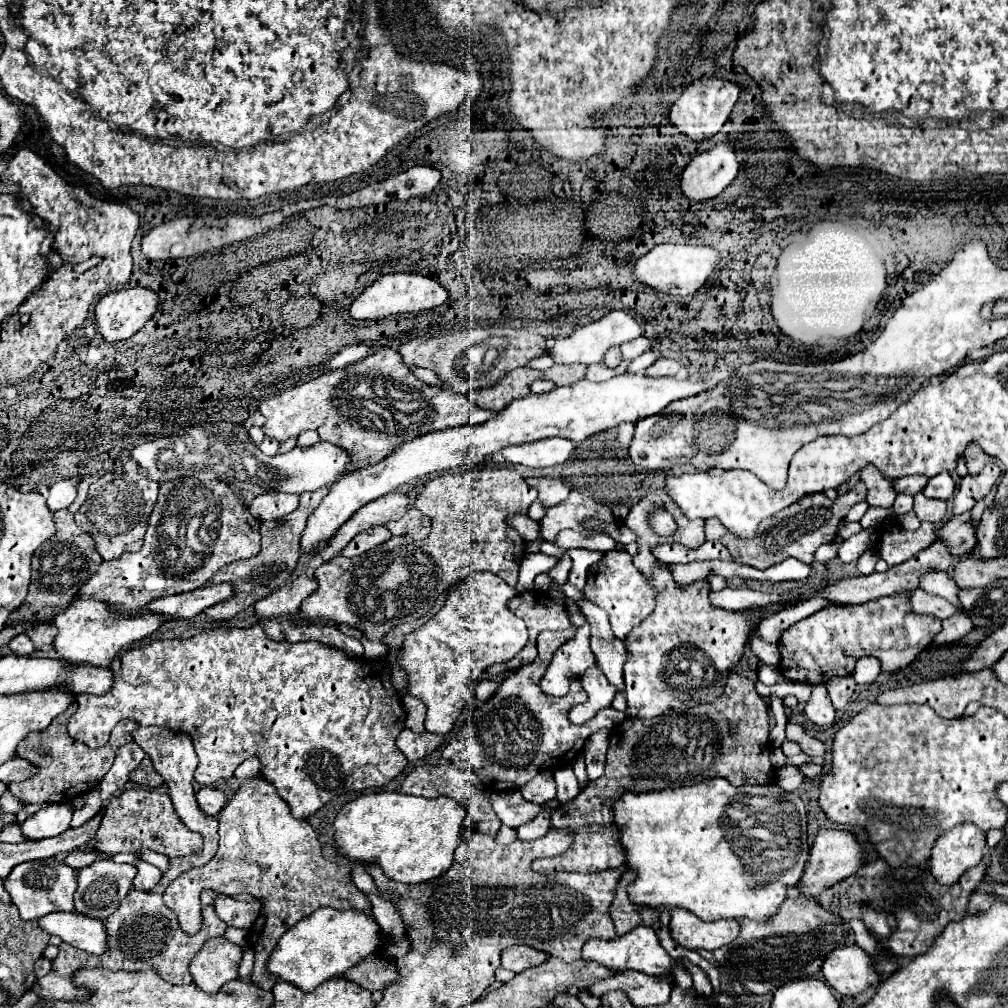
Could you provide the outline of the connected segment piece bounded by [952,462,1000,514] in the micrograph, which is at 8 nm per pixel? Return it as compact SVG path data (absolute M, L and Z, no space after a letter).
M988 462L978 474L966 474L960 482L960 492L954 496L954 514L964 514L974 508L978 500L982 500L990 488L996 484L1000 476L1000 468L994 462Z

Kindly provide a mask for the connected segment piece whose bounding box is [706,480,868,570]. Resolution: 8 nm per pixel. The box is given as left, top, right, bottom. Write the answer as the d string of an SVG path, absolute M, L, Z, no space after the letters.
M860 480L852 490L848 490L846 494L838 496L836 500L830 500L826 498L824 494L812 494L812 496L804 496L802 500L798 500L796 504L784 508L782 512L778 512L776 516L764 520L760 524L760 532L756 532L756 536L752 540L740 540L736 536L732 536L722 524L720 520L716 518L710 518L706 520L706 540L716 540L716 542L722 542L732 558L738 562L738 564L748 564L748 566L754 566L754 568L768 568L768 566L774 566L790 556L794 556L796 560L800 562L806 562L810 564L814 560L814 552L820 544L826 544L830 540L836 538L836 532L838 532L838 526L840 522L844 520L844 516L848 514L848 510L860 502L860 500L866 500L866 484Z

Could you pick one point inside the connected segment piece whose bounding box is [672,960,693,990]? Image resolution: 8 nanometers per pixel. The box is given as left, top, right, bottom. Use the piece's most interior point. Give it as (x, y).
(683, 979)

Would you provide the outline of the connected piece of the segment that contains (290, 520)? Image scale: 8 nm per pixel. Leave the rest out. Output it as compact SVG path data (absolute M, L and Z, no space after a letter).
M316 490L316 492L302 492L300 494L300 504L294 512L290 512L288 516L280 518L280 520L272 520L272 522L262 522L262 550L258 556L250 558L250 560L236 560L224 568L220 568L212 582L234 582L236 584L236 596L232 596L232 600L224 600L220 604L214 604L210 608L204 610L206 616L210 616L212 620L228 620L232 616L236 616L238 612L242 612L244 608L248 608L250 604L254 604L256 600L266 598L270 592L282 588L286 584L286 580L290 578L292 570L296 568L296 562L300 558L300 536L302 530L306 528L306 520L308 516L314 512L314 508L322 502L322 498L326 496L328 490Z

